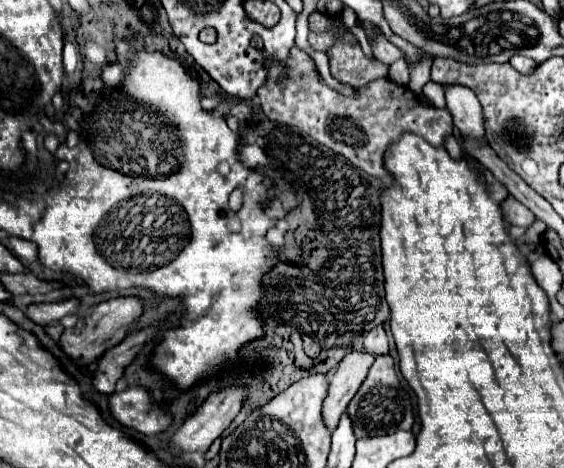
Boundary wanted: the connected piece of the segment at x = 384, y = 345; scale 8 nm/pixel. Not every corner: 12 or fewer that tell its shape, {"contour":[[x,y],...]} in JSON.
{"contour":[[382,325],[370,329],[364,347],[382,355],[388,351],[388,337]]}

